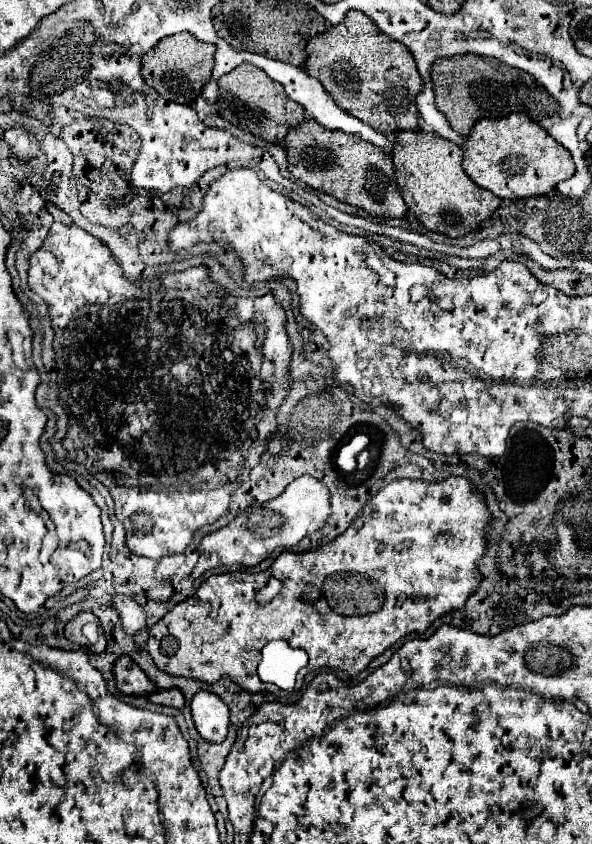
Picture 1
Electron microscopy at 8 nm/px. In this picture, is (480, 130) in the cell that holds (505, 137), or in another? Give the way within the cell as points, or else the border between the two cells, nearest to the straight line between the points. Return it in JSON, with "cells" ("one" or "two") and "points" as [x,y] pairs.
{"cells":"one","points":[[491,141]]}

